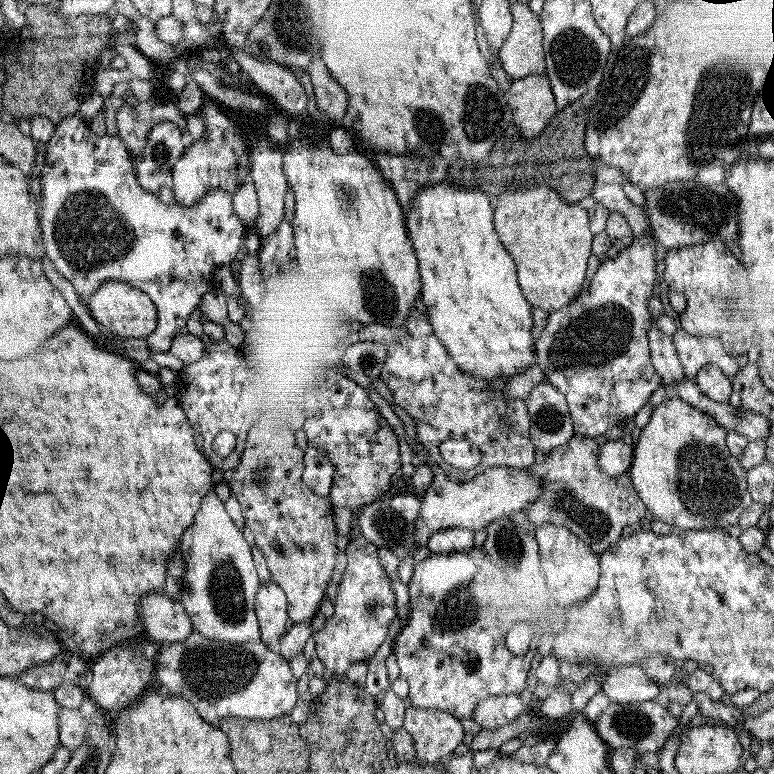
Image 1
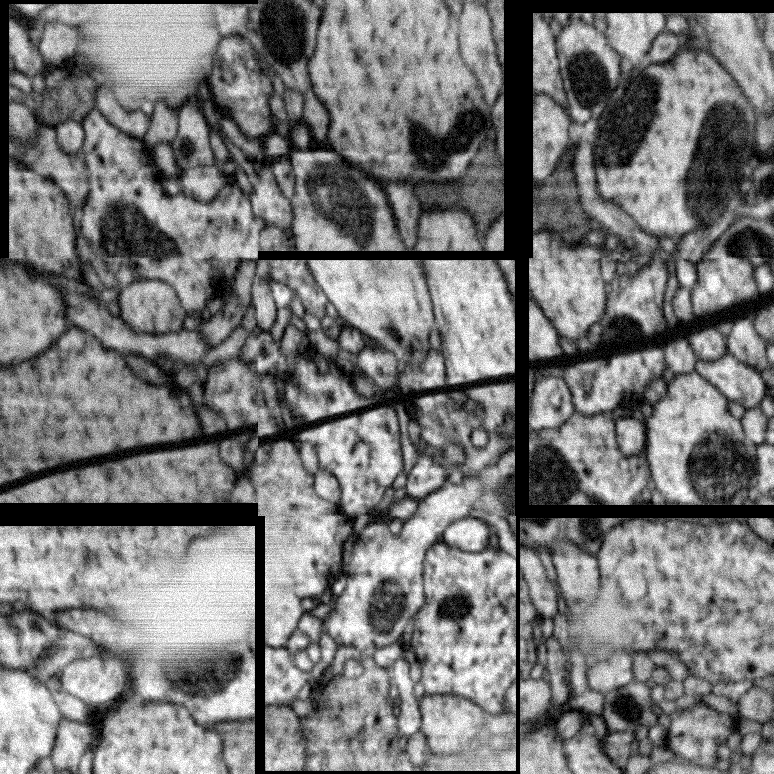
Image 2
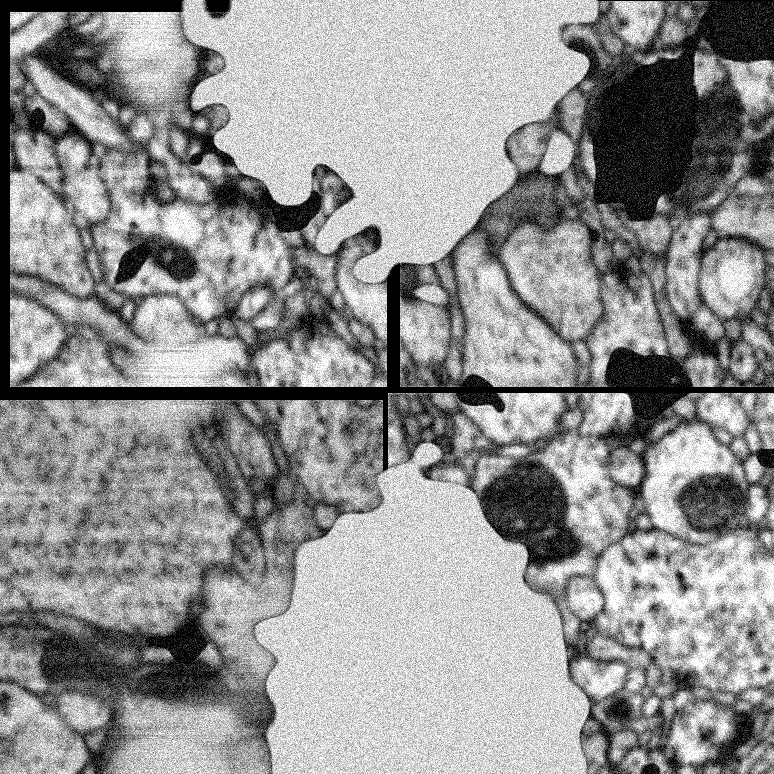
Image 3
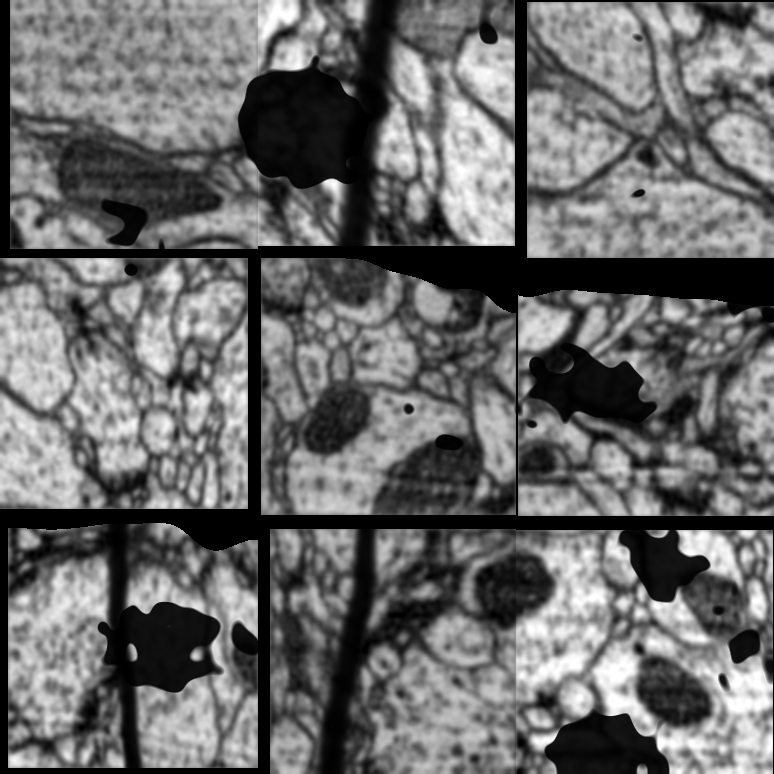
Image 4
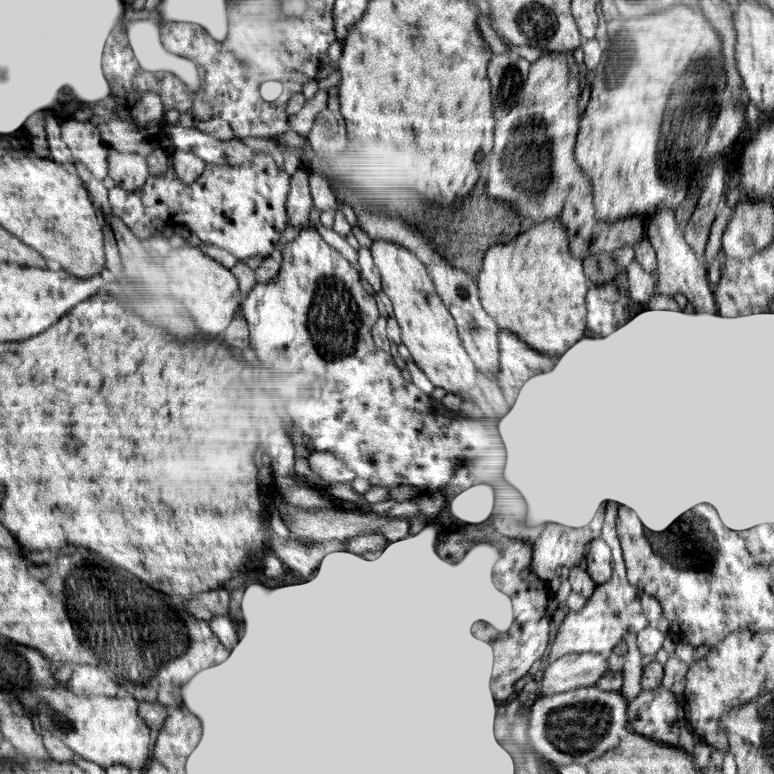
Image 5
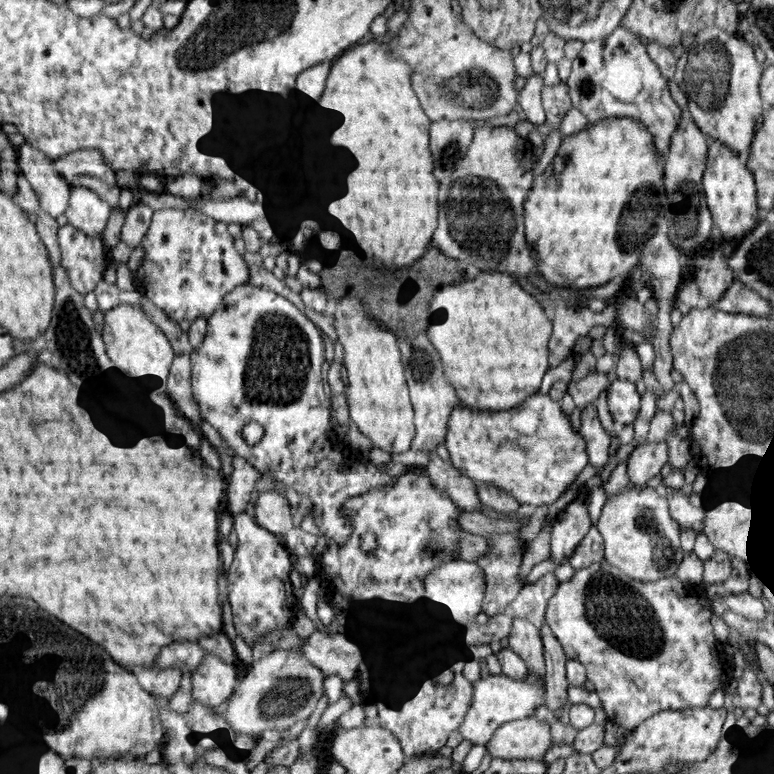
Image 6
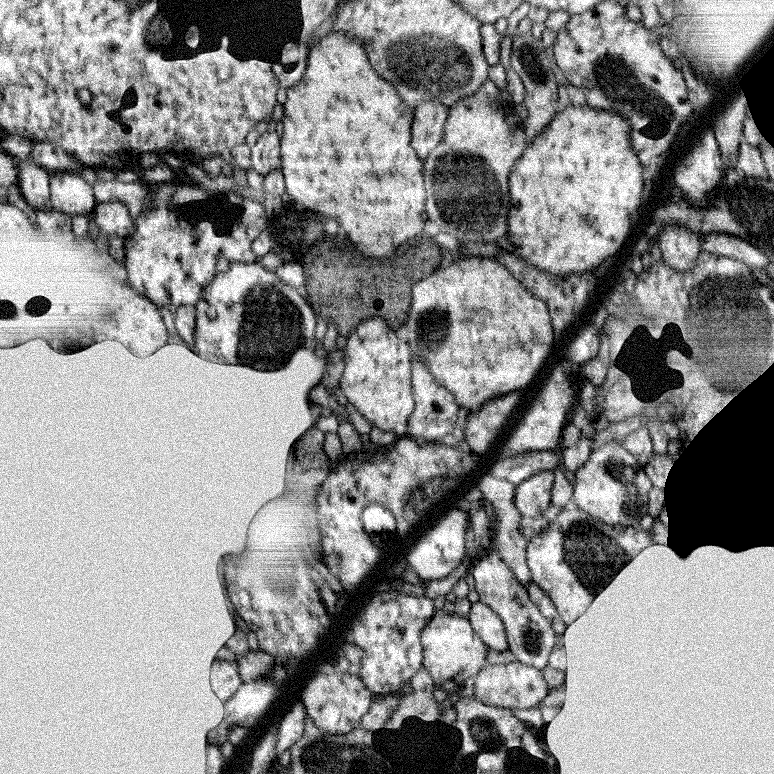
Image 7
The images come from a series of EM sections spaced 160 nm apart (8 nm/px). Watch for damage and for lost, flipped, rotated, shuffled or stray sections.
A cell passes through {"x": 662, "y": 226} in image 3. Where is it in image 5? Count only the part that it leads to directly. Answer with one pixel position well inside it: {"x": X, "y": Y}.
{"x": 678, "y": 271}

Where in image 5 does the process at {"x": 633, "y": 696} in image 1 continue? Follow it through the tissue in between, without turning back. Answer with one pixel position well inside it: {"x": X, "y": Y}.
{"x": 613, "y": 610}

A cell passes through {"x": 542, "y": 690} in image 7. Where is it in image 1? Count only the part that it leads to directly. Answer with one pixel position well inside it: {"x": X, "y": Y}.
{"x": 495, "y": 711}

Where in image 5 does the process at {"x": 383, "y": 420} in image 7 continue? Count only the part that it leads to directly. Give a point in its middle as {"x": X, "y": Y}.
{"x": 430, "y": 331}

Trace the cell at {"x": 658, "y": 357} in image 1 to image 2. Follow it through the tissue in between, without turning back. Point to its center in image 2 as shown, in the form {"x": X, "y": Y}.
{"x": 680, "y": 357}

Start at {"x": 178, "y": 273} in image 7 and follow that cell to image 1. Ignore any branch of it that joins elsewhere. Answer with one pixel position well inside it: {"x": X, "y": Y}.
{"x": 98, "y": 227}

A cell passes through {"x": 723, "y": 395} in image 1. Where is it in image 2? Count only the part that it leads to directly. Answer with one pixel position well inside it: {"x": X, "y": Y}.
{"x": 709, "y": 344}

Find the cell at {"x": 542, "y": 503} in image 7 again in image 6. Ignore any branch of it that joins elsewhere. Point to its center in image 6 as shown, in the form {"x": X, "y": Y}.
{"x": 572, "y": 525}

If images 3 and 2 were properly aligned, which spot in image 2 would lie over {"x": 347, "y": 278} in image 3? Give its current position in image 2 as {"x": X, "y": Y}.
{"x": 337, "y": 275}

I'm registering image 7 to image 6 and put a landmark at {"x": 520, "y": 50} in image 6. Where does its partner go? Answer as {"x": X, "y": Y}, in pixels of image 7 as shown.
{"x": 499, "y": 18}

